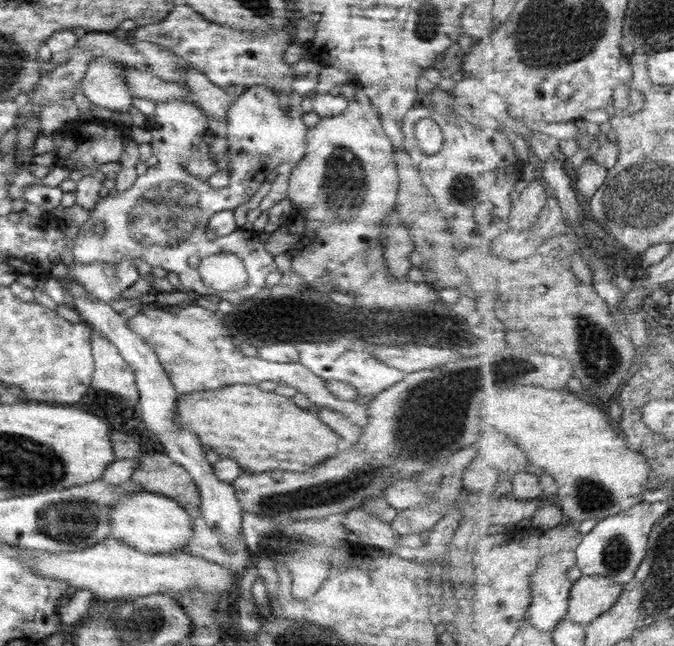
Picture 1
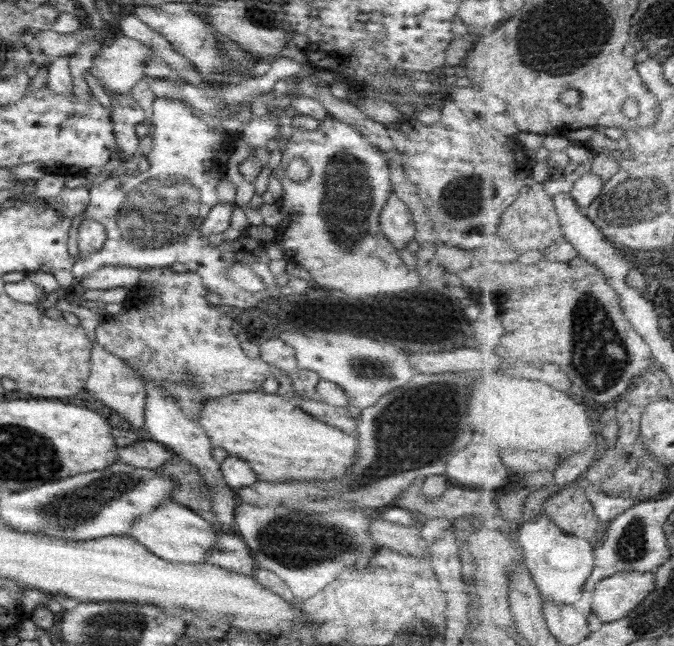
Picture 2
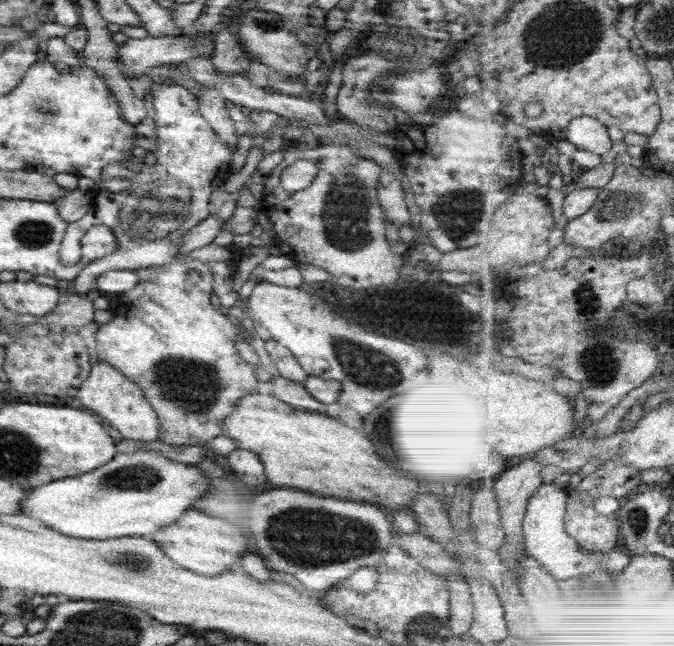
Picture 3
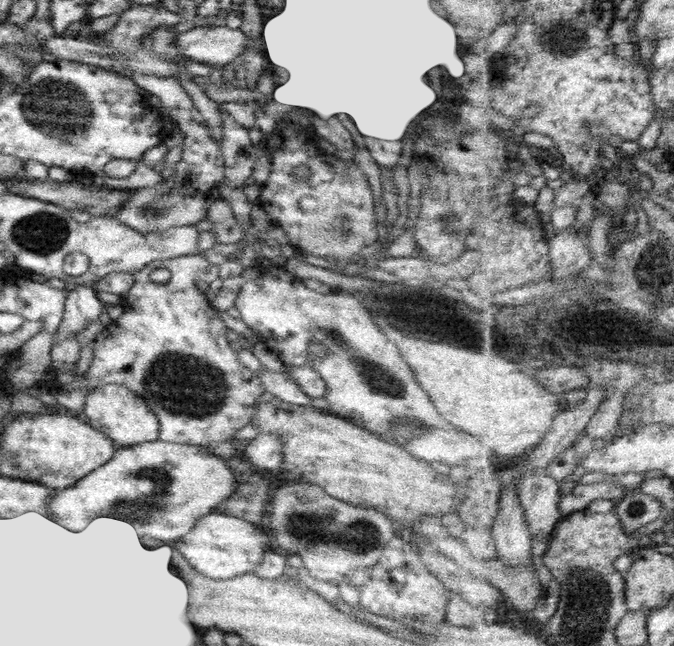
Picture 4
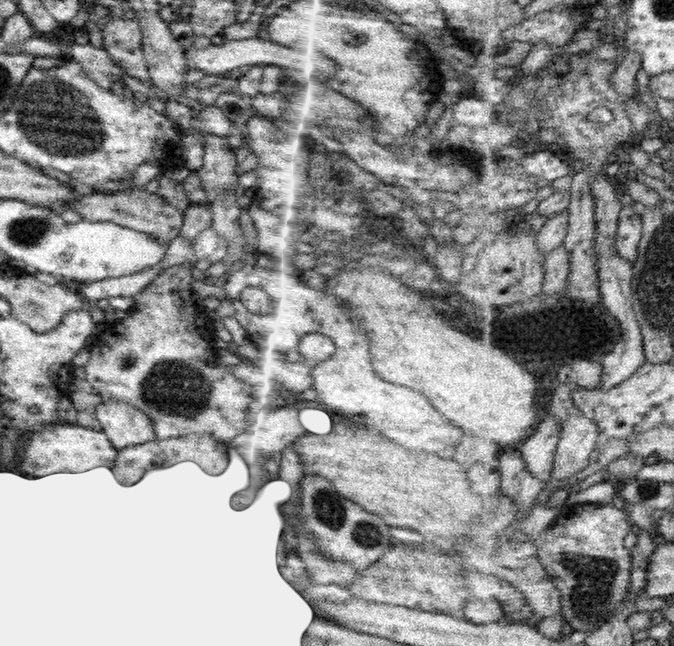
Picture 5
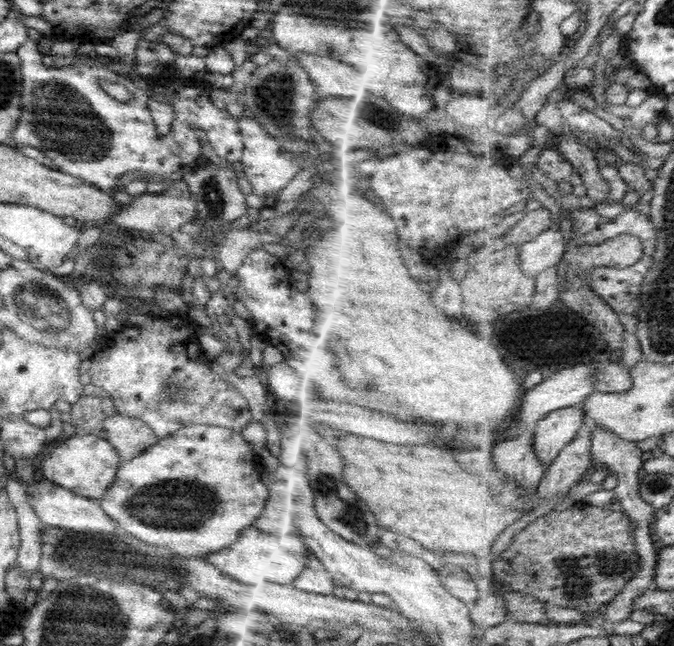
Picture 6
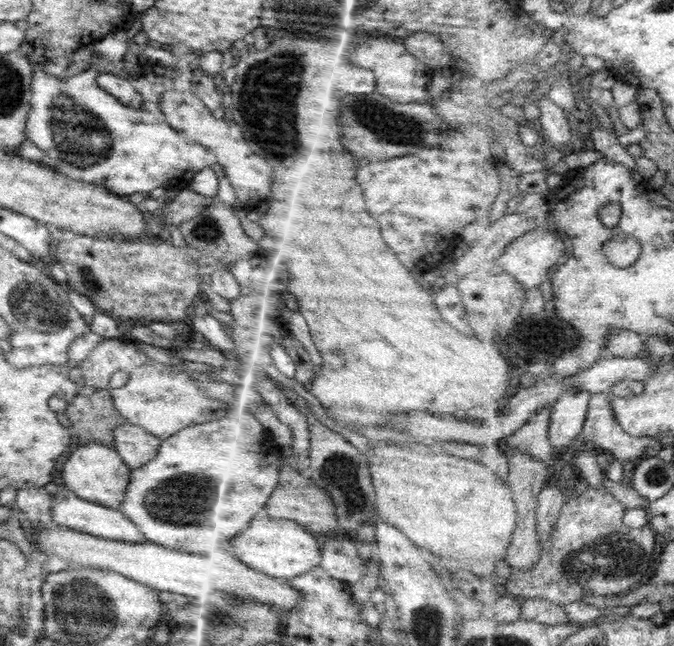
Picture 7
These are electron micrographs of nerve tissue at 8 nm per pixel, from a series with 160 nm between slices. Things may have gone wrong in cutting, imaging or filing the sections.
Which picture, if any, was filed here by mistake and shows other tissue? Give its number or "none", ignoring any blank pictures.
none

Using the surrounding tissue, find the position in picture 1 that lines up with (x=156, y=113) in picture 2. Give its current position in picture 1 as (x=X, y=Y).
(x=159, y=117)

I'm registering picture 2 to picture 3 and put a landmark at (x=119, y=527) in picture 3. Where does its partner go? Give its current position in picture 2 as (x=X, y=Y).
(x=119, y=527)

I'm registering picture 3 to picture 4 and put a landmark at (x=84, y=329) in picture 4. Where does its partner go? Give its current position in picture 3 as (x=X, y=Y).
(x=81, y=327)

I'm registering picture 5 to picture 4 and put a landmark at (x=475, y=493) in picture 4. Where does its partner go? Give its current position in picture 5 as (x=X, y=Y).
(x=480, y=489)

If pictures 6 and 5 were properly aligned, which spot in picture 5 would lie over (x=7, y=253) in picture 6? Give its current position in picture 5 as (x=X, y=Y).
(x=3, y=254)

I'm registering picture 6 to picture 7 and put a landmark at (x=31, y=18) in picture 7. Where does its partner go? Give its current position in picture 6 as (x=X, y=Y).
(x=28, y=22)

